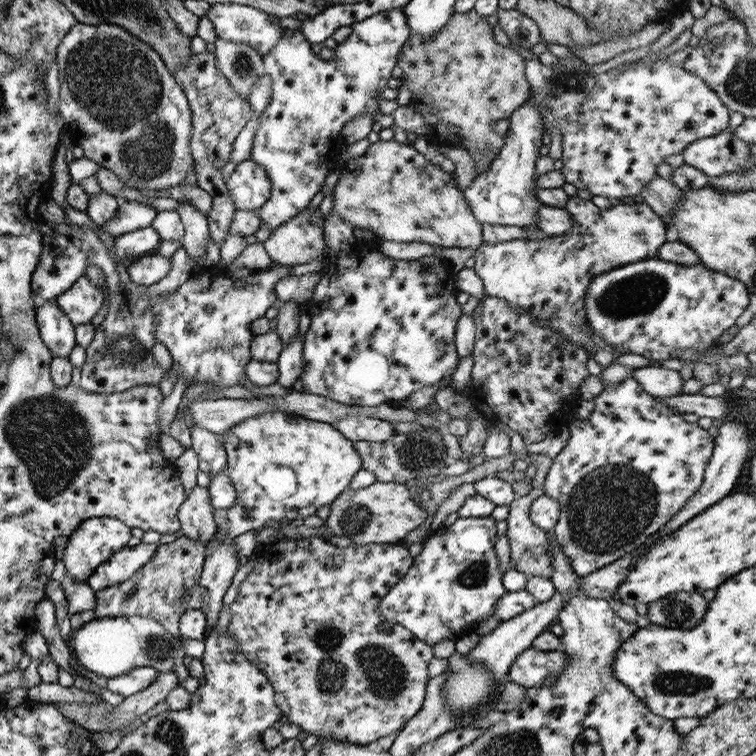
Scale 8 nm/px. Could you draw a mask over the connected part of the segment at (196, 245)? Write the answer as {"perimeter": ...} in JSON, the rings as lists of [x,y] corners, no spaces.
{"perimeter":[[[177,201],[176,212],[183,225],[183,238],[181,244],[183,250],[195,262],[200,262],[205,247],[207,246],[208,228],[207,219],[187,201]]]}

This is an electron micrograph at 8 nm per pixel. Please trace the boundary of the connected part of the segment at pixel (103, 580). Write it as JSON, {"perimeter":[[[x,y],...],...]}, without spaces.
{"perimeter":[[[140,543],[131,548],[124,547],[115,552],[106,562],[97,566],[85,581],[86,585],[96,591],[127,580],[149,562],[151,556],[156,554],[158,546],[159,544]]]}

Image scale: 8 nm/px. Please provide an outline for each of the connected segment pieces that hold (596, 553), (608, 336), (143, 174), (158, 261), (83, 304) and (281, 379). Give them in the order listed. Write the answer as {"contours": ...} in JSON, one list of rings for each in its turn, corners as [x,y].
{"contours":[[[[630,376],[619,384],[605,386],[591,401],[593,401],[593,410],[589,418],[575,419],[567,426],[569,437],[560,452],[554,456],[543,482],[543,495],[557,502],[559,508],[557,523],[550,532],[560,552],[564,554],[571,571],[579,577],[603,569],[603,566],[609,565],[621,556],[634,553],[635,548],[642,547],[644,542],[647,542],[661,526],[664,526],[665,522],[668,522],[668,519],[676,514],[685,505],[686,500],[698,490],[704,475],[704,468],[713,452],[713,440],[706,430],[699,427],[697,423],[683,421],[681,412],[665,406],[661,400],[657,400],[657,397],[647,394],[637,384],[637,380],[633,380]]],[[[656,256],[639,262],[632,262],[615,270],[607,270],[595,276],[585,288],[585,317],[590,328],[603,338],[613,350],[625,350],[639,354],[649,360],[669,360],[681,350],[705,350],[715,344],[715,340],[735,324],[735,320],[749,306],[749,293],[745,285],[735,279],[713,271],[702,263],[681,265],[659,260]]],[[[75,24],[63,38],[63,41],[56,49],[56,62],[58,67],[59,95],[56,106],[59,115],[65,121],[66,129],[71,130],[72,138],[76,149],[84,158],[98,164],[99,167],[109,169],[122,182],[126,188],[134,188],[141,193],[148,190],[163,190],[177,186],[183,181],[183,177],[192,168],[192,157],[188,148],[190,140],[191,115],[185,94],[181,91],[180,85],[174,77],[167,71],[161,58],[152,48],[140,42],[135,36],[129,34],[120,26],[99,24],[85,25]]],[[[156,252],[138,257],[131,263],[126,264],[129,279],[134,284],[149,288],[163,278],[170,269],[170,258],[163,257]]],[[[85,275],[75,281],[69,289],[60,291],[53,300],[72,325],[87,324],[105,301],[106,291],[95,288]]],[[[298,332],[295,337],[281,349],[275,364],[277,365],[277,380],[281,386],[291,388],[293,382],[301,374],[303,361],[301,360],[301,350],[303,348],[303,338]]]]}

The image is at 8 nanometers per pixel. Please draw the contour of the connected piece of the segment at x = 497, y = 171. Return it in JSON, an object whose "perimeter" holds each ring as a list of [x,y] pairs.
{"perimeter":[[[523,103],[510,114],[507,121],[508,129],[503,147],[495,156],[492,166],[474,176],[473,181],[462,190],[463,200],[467,202],[469,212],[480,225],[536,226],[535,209],[540,203],[536,194],[533,194],[532,180],[535,178],[533,176],[535,161],[542,146],[543,117],[535,105]]]}

